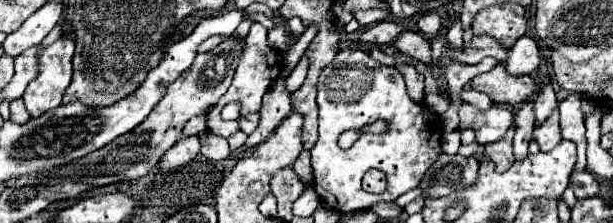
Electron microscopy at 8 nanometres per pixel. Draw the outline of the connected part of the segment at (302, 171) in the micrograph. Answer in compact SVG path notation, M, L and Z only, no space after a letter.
M302 151L300 155L298 155L298 159L296 159L296 163L292 165L292 169L294 169L294 173L300 177L300 181L304 183L304 187L308 187L310 185L310 181L312 181L312 165L310 165L310 151Z

